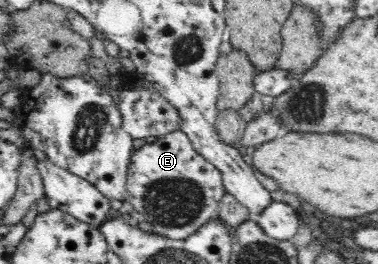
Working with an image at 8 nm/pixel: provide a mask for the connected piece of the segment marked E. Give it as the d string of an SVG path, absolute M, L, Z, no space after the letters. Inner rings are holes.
M180 129L157 137L152 143L134 150L130 155L127 171L127 197L146 223L152 226L152 233L174 240L186 239L209 219L219 217L219 201L227 193L221 173L205 157L194 149L190 138Z

